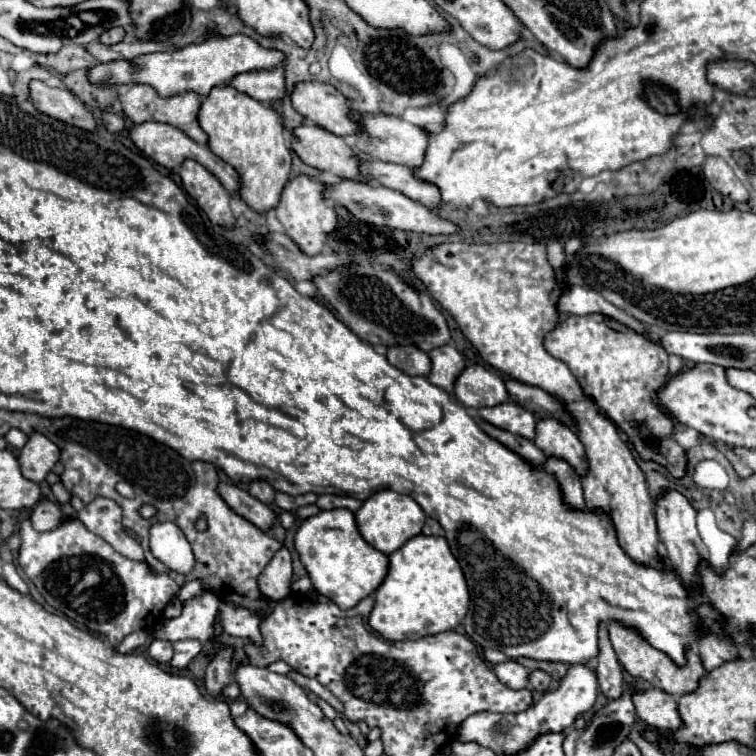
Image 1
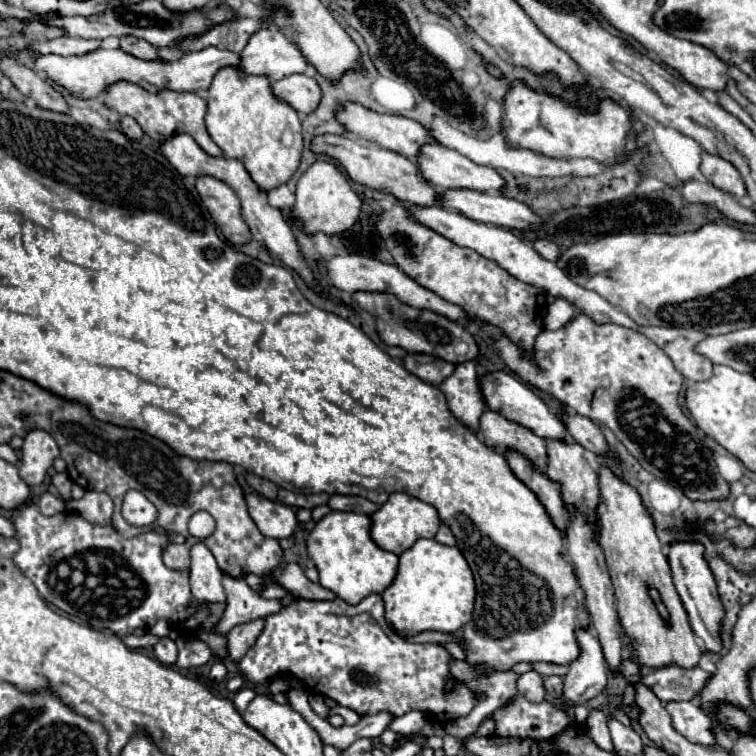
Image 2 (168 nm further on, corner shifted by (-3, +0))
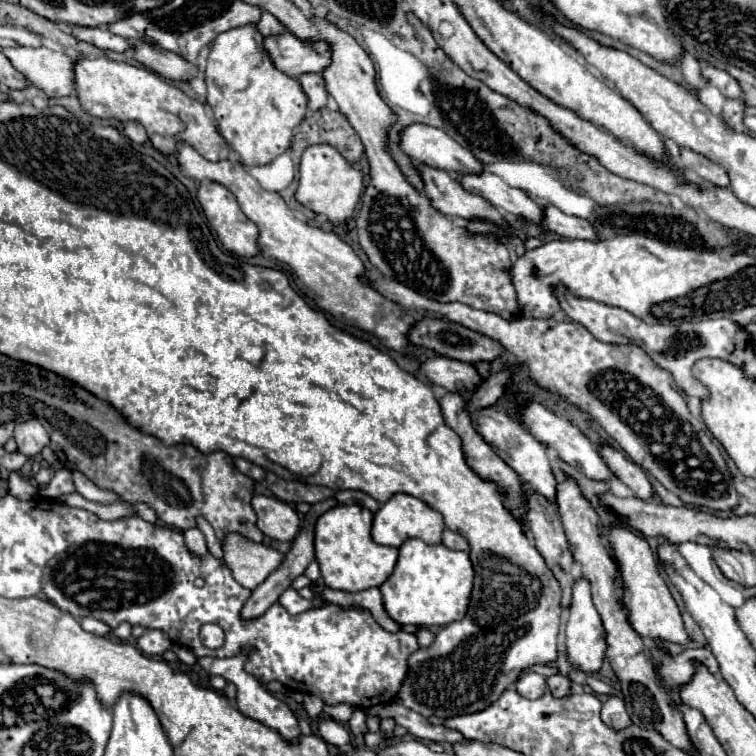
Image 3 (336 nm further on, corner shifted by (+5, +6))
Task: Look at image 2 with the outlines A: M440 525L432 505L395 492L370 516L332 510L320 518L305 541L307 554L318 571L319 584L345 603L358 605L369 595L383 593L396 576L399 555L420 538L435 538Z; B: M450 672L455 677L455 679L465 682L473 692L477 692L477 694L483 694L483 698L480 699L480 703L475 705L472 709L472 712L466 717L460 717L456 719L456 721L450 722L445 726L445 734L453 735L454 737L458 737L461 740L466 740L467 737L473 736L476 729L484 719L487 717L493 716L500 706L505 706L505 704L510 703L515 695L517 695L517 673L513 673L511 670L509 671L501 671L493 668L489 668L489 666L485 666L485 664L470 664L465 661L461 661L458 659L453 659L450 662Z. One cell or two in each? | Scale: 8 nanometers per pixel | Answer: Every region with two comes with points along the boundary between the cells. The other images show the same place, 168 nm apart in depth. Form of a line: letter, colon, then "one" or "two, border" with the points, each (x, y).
A: two, border (370, 516), (369, 534), (371, 538), (381, 548), (398, 555)
B: one

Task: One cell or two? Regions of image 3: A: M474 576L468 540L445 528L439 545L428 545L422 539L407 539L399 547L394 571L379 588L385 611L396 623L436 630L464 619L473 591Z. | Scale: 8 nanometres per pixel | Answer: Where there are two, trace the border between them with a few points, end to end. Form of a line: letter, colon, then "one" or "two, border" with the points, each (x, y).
A: two, border (441, 544), (453, 550), (468, 552)

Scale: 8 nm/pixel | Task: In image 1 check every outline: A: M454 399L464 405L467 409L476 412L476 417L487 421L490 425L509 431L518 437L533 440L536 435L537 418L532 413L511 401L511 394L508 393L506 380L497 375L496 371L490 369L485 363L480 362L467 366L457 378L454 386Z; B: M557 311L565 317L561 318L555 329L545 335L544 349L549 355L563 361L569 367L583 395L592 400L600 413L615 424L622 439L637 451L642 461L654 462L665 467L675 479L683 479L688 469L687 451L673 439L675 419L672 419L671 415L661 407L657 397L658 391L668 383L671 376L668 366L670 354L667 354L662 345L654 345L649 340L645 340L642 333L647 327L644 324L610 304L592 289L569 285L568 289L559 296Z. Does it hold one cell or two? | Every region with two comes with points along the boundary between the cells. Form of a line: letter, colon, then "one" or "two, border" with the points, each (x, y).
A: two, border (510, 401), (493, 406), (480, 407), (475, 411)
B: two, border (564, 315), (581, 315), (596, 312), (618, 320), (641, 334)

